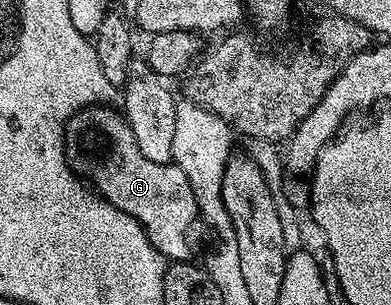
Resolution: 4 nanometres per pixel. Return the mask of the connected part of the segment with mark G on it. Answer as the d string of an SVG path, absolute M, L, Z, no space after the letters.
M100 103L71 118L65 126L67 160L84 182L90 183L96 194L113 207L133 215L143 225L149 243L161 251L168 262L182 261L187 254L187 232L199 217L199 204L185 179L185 171L174 163L162 165L145 159L133 139L122 112L115 113Z

